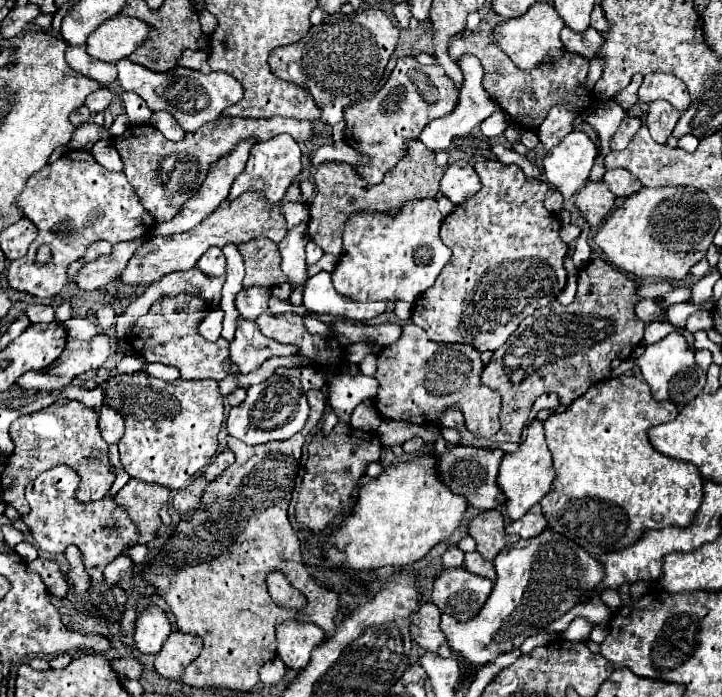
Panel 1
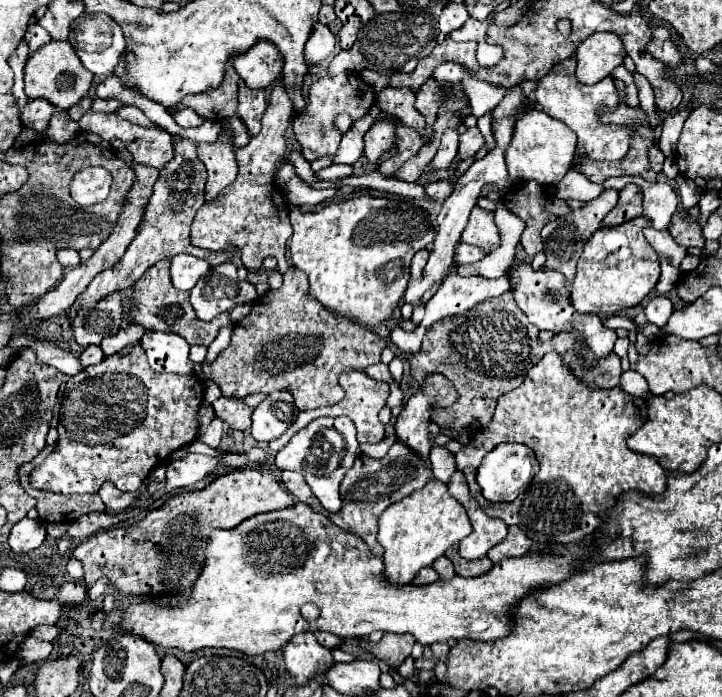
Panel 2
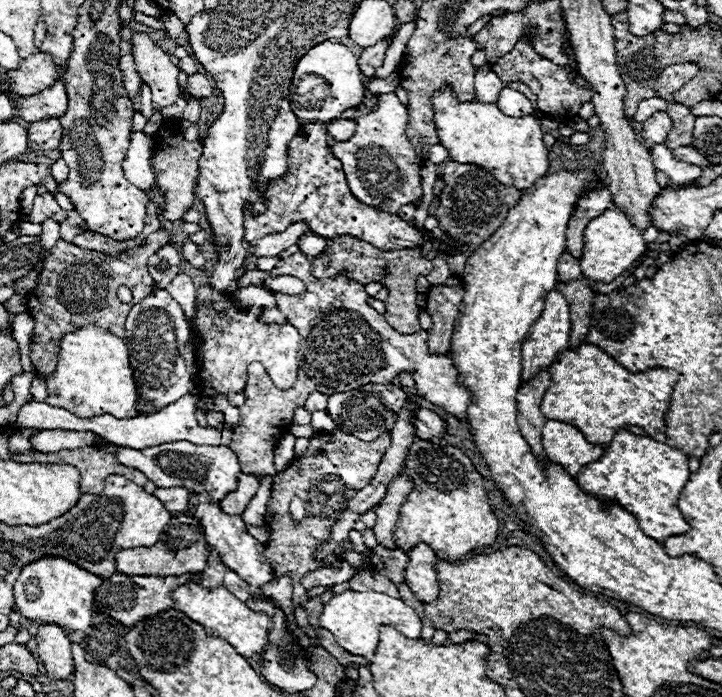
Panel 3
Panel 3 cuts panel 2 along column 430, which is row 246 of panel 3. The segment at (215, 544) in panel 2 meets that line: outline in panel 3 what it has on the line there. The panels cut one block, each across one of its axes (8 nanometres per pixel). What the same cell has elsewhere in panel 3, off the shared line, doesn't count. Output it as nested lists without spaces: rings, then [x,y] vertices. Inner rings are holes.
[[[612,206],[604,210],[600,216],[596,216],[592,222],[588,222],[588,226],[584,228],[584,248],[582,248],[582,258],[580,258],[582,274],[588,280],[608,284],[616,276],[620,276],[624,270],[628,270],[632,262],[636,262],[642,256],[644,246],[646,242],[640,230],[630,224],[628,216],[620,208]]]

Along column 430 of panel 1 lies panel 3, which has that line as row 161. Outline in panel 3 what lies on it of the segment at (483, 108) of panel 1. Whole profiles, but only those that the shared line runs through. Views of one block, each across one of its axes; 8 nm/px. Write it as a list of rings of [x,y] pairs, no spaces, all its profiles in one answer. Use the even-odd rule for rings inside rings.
[[[134,132],[124,156],[124,164],[122,164],[124,176],[128,178],[128,182],[132,182],[134,186],[140,186],[142,190],[152,188],[152,184],[156,182],[154,170],[150,166],[152,150],[154,148],[152,148],[150,136],[146,136],[144,132]]]

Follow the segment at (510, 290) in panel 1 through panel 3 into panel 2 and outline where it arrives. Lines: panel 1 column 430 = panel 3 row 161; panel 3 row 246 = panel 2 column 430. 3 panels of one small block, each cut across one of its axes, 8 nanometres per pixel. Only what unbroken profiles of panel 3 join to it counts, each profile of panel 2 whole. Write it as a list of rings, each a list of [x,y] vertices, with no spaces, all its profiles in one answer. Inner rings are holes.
[[[428,376],[424,382],[424,388],[418,390],[402,408],[398,420],[396,420],[396,436],[406,444],[410,450],[414,450],[420,458],[428,458],[432,440],[428,432],[430,424],[430,412],[436,406],[448,406],[458,400],[458,394],[450,380],[444,376]]]

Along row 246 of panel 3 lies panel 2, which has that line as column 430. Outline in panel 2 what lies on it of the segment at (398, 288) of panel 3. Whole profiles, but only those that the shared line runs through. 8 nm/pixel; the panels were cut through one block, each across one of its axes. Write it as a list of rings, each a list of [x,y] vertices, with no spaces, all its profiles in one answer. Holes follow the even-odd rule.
[[[512,292],[490,298],[466,314],[444,318],[432,324],[424,334],[418,354],[410,354],[410,374],[420,386],[430,372],[438,372],[452,380],[458,392],[458,400],[452,406],[434,408],[430,418],[442,428],[462,430],[474,420],[480,420],[480,424],[486,426],[492,420],[496,400],[512,388],[512,382],[522,382],[524,374],[548,352],[560,353],[565,365],[569,367],[570,352],[578,352],[579,355],[573,360],[575,369],[572,371],[588,388],[618,386],[622,368],[620,358],[614,352],[606,360],[594,360],[593,352],[573,330],[557,334],[548,342],[538,342],[538,328],[526,320],[524,312],[516,306]]]

